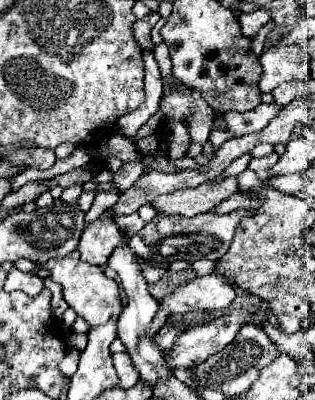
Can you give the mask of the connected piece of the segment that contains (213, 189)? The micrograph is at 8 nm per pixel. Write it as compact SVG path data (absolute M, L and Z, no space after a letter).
M226 177L222 181L206 181L198 187L180 189L170 195L162 195L152 203L160 213L174 213L182 217L194 217L198 213L212 211L218 203L228 199L238 191L236 177Z

